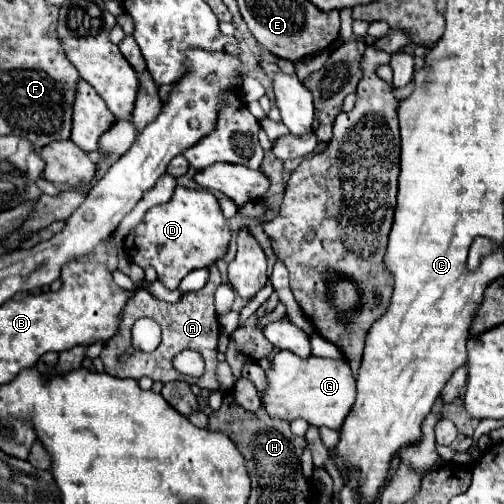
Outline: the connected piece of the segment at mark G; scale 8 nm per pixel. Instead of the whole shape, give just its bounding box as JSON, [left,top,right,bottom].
[261,350,355,430]

